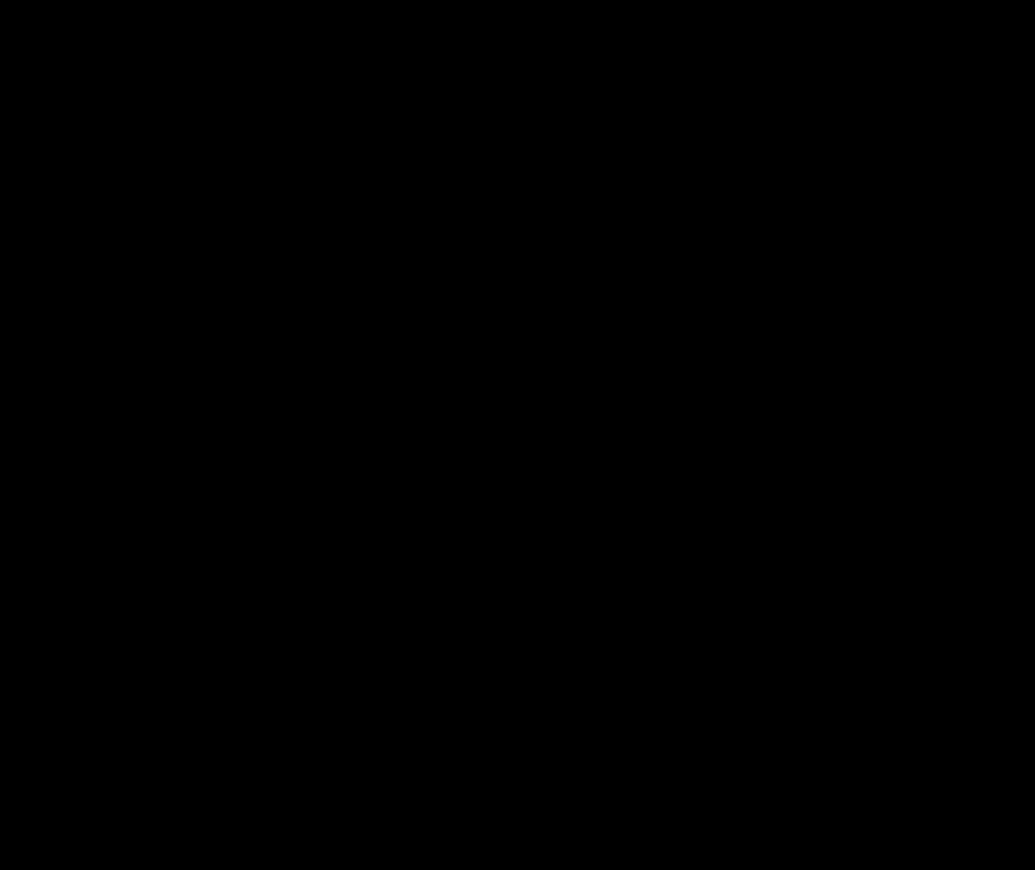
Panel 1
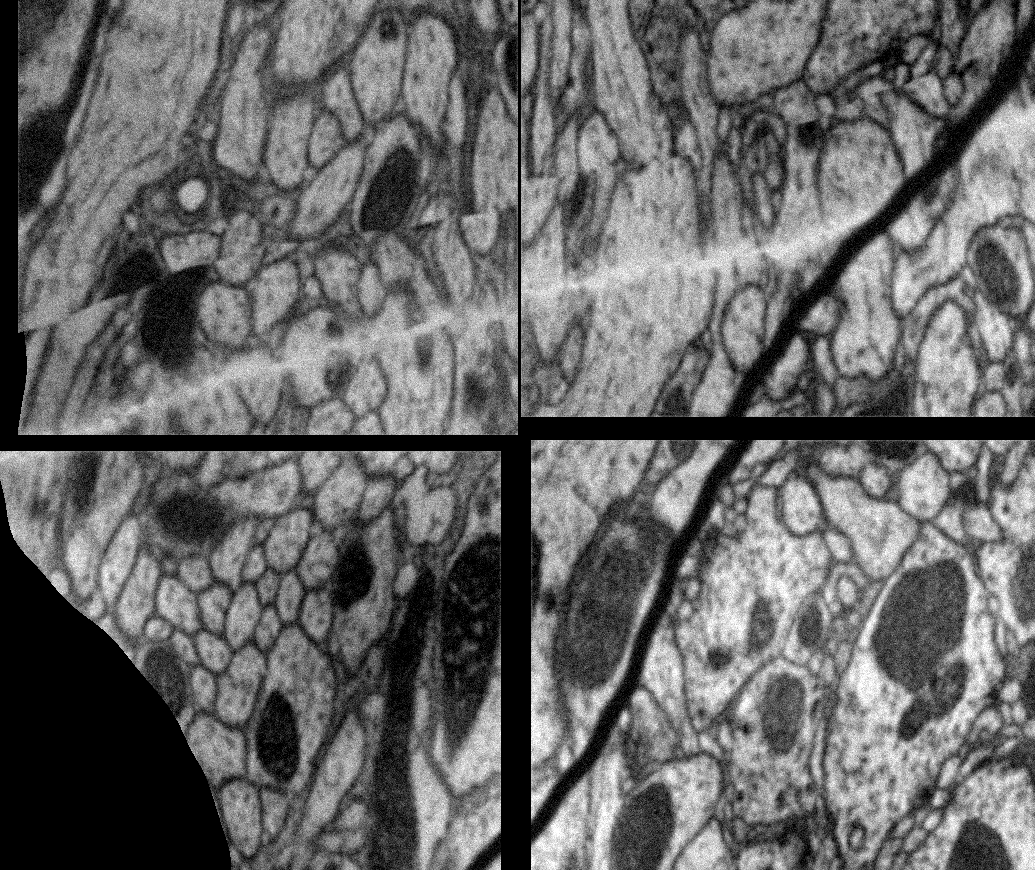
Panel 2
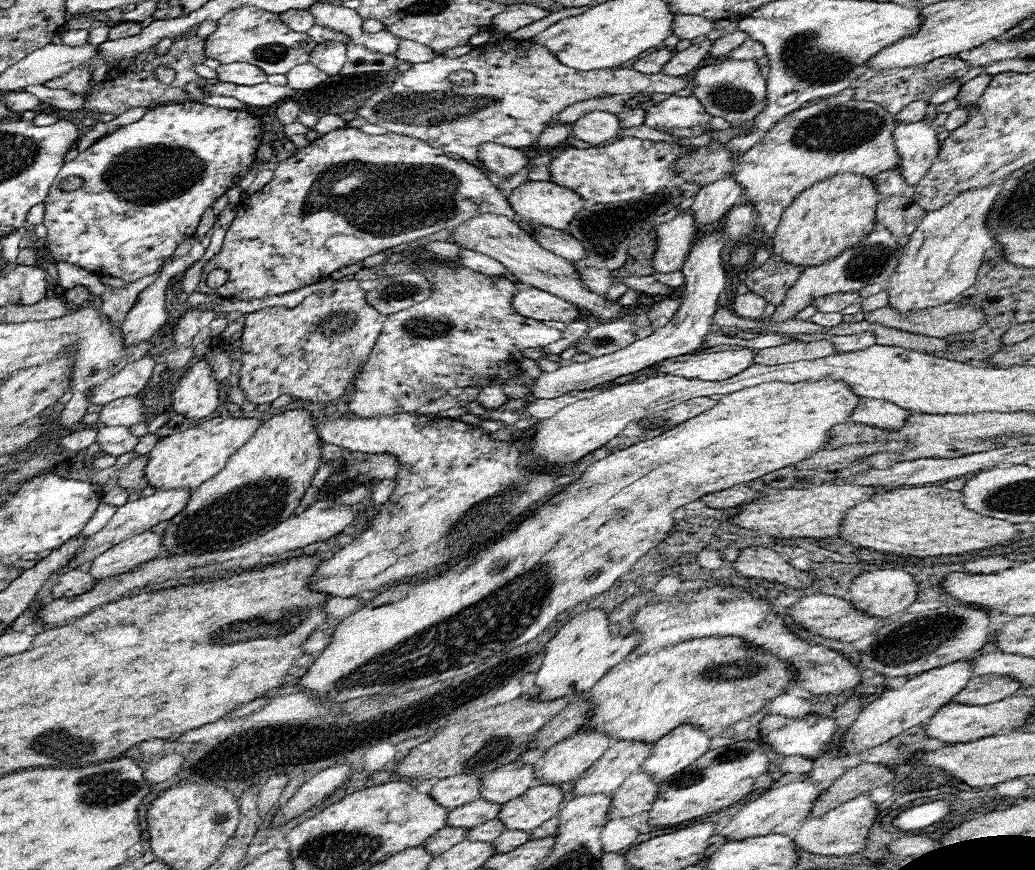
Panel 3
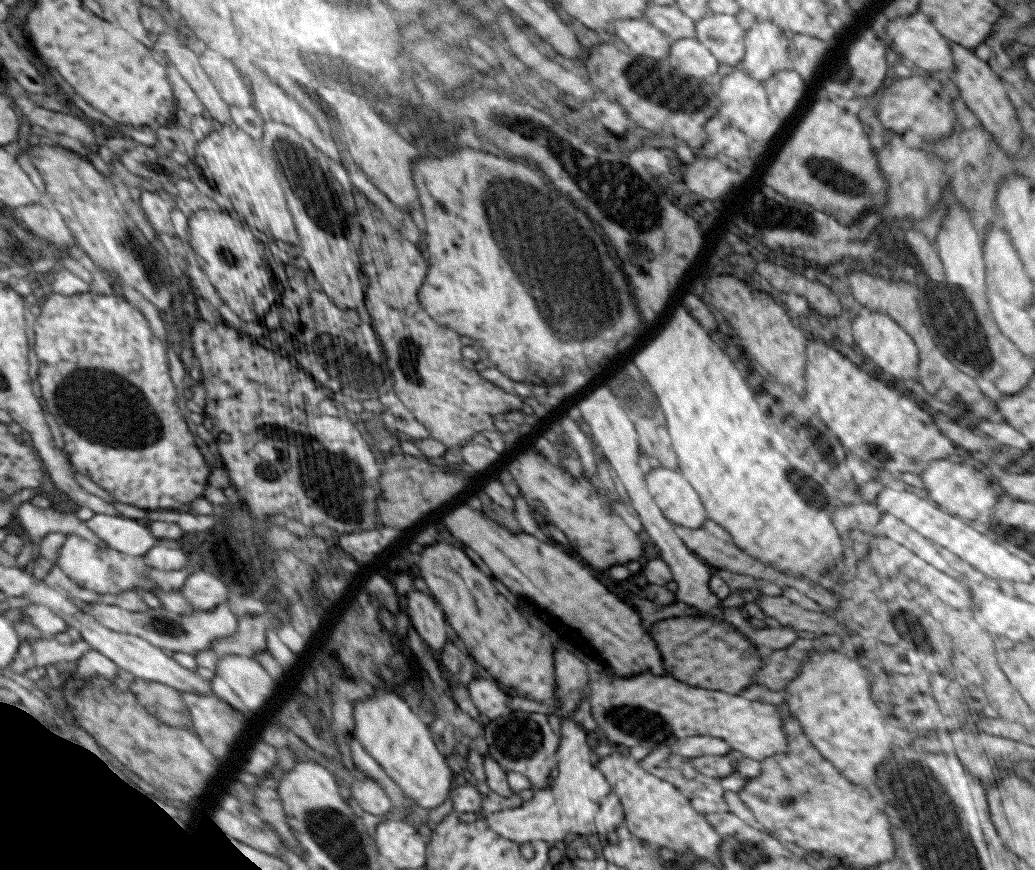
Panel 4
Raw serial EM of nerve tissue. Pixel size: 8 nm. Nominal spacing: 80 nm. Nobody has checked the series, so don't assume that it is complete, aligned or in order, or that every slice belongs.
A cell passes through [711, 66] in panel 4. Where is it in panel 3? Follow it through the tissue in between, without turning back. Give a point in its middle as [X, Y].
[501, 785]

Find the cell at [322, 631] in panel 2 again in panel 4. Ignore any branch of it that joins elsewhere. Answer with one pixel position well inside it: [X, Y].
[643, 39]

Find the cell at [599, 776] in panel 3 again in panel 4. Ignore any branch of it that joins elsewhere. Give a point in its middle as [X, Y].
[787, 94]

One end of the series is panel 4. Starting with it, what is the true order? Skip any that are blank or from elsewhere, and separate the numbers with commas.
4, 2, 3

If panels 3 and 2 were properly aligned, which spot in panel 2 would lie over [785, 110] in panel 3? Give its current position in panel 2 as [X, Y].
[958, 202]

